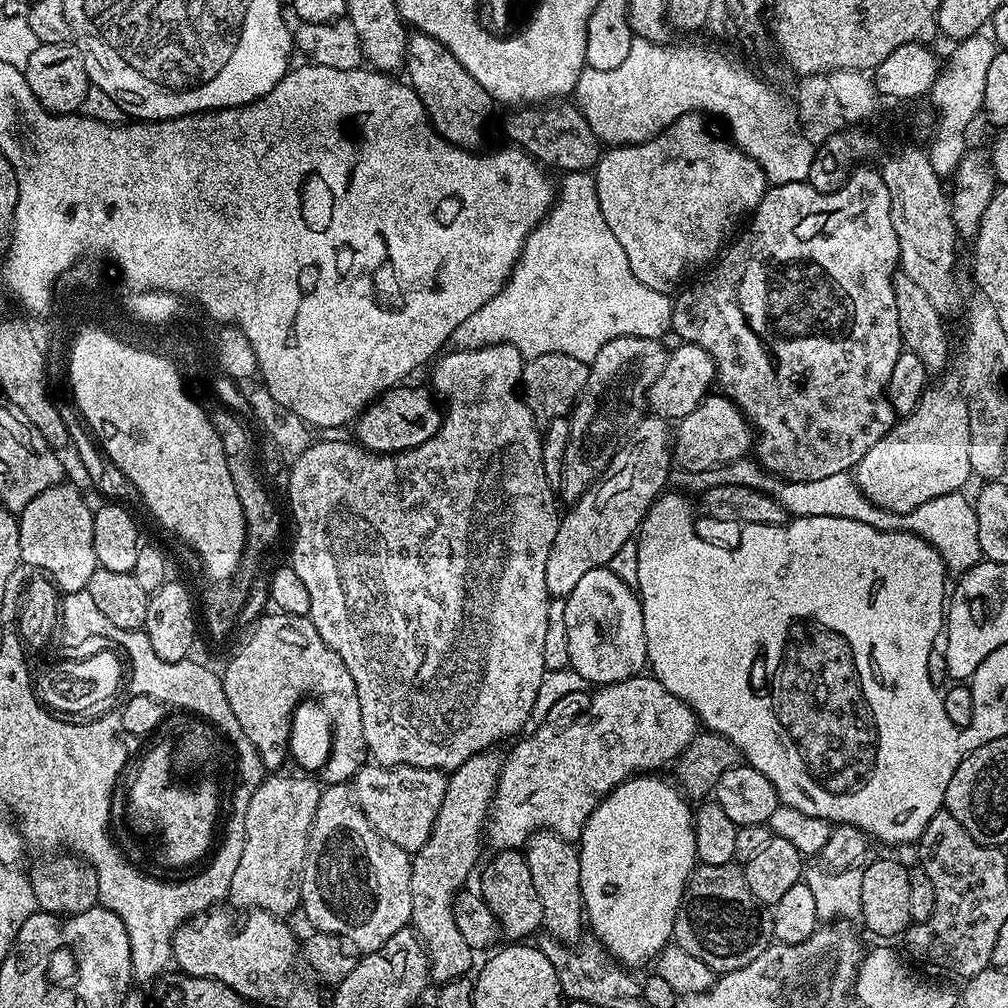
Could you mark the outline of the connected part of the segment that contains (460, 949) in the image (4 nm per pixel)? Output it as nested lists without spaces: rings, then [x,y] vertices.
[[[492,750],[480,752],[451,772],[438,818],[434,820],[434,826],[430,830],[430,838],[426,846],[422,846],[422,850],[411,857],[410,927],[419,936],[424,951],[428,954],[430,976],[437,985],[469,975],[473,971],[474,953],[470,946],[466,946],[466,938],[462,938],[454,922],[452,903],[457,892],[467,885],[464,883],[467,882],[468,875],[472,871],[475,873],[481,863],[480,840],[482,844],[486,836],[488,810],[496,796],[496,782],[502,763],[501,757],[496,757],[496,754]]]

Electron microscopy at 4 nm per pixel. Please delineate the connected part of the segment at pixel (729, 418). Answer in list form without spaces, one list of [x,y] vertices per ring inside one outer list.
[[[709,394],[674,428],[674,460],[685,472],[705,472],[745,459],[754,444],[754,429],[733,400],[723,394]]]

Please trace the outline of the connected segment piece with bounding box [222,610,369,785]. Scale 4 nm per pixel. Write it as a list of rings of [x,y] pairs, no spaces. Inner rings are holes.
[[[279,610],[273,611],[271,614],[265,614],[255,621],[256,629],[248,636],[248,641],[241,646],[240,652],[236,652],[232,656],[232,661],[225,666],[222,671],[222,679],[224,689],[226,690],[226,702],[230,702],[230,710],[234,710],[234,718],[238,718],[238,726],[242,726],[242,730],[246,734],[246,738],[250,738],[250,742],[256,747],[256,752],[260,755],[260,761],[264,763],[265,769],[276,770],[280,763],[286,760],[286,749],[289,747],[289,729],[292,713],[299,706],[300,702],[305,698],[315,698],[319,701],[321,707],[324,708],[329,720],[332,723],[332,749],[329,752],[328,761],[325,762],[322,769],[322,780],[325,785],[330,784],[348,784],[352,777],[356,775],[359,768],[363,768],[369,759],[368,747],[366,746],[366,734],[362,734],[362,706],[358,702],[358,686],[354,686],[354,678],[350,678],[350,670],[346,670],[346,666],[342,662],[342,658],[338,654],[334,654],[334,650],[330,650],[330,646],[326,646],[326,642],[322,642],[322,634],[318,634],[318,630],[312,624],[307,616],[289,616],[287,612]]]

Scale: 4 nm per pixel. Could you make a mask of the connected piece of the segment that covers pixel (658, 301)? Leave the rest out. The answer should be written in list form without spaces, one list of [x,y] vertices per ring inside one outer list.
[[[565,172],[559,177],[558,187],[554,192],[552,207],[548,209],[547,216],[540,221],[538,227],[532,229],[532,233],[526,238],[524,249],[520,251],[518,262],[512,268],[512,277],[504,282],[502,290],[486,302],[480,310],[474,310],[458,330],[454,330],[451,343],[456,348],[481,348],[487,344],[509,344],[520,351],[525,358],[541,356],[542,354],[570,354],[570,358],[590,362],[614,338],[623,336],[637,336],[638,338],[650,338],[651,340],[660,340],[664,335],[669,335],[672,326],[672,306],[673,297],[667,292],[650,290],[650,286],[645,286],[643,282],[638,282],[634,278],[634,270],[630,270],[630,262],[626,259],[626,250],[622,250],[622,242],[614,238],[614,230],[606,226],[606,218],[602,218],[602,206],[598,206],[598,194],[596,193],[596,177],[586,172]]]

